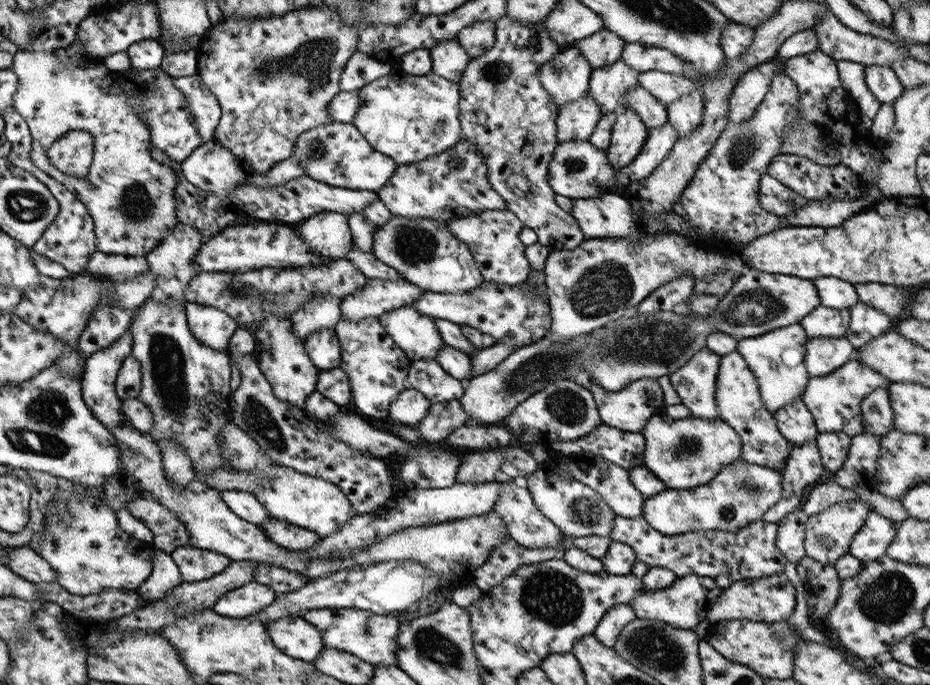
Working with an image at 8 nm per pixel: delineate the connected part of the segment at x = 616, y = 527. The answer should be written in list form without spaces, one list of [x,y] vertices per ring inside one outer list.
[[[615,515],[608,538],[621,542],[633,549],[637,561],[648,567],[670,570],[675,577],[697,575],[715,579],[727,574],[731,581],[749,578],[763,578],[783,571],[787,561],[775,546],[776,524],[765,522],[762,518],[748,523],[736,532],[727,530],[691,531],[665,536],[653,530],[643,517],[623,518]]]

